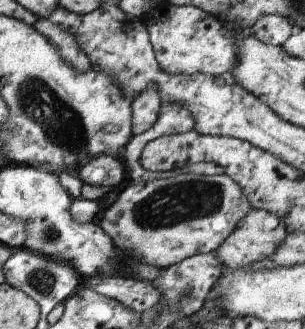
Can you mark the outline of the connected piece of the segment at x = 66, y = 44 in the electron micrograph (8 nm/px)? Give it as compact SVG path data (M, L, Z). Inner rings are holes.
M40 18L33 27L36 27L36 31L40 31L46 39L50 39L56 45L60 55L71 65L74 65L74 69L78 69L78 71L91 69L88 55L82 51L76 35L68 33L64 27L60 27L58 23L52 23L47 18Z

